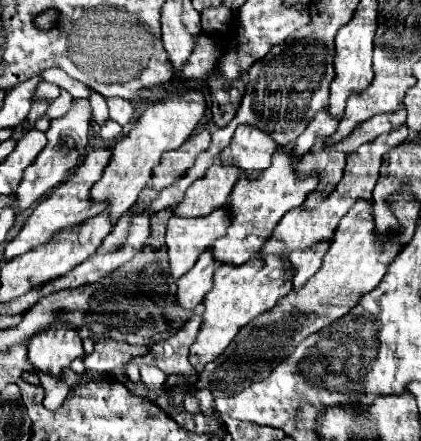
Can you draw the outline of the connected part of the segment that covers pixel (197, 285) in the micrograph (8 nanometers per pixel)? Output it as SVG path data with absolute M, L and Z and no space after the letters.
M207 251L199 257L193 269L187 271L177 281L177 305L185 311L193 311L211 289L213 273L215 273L215 259L211 257L211 251Z

